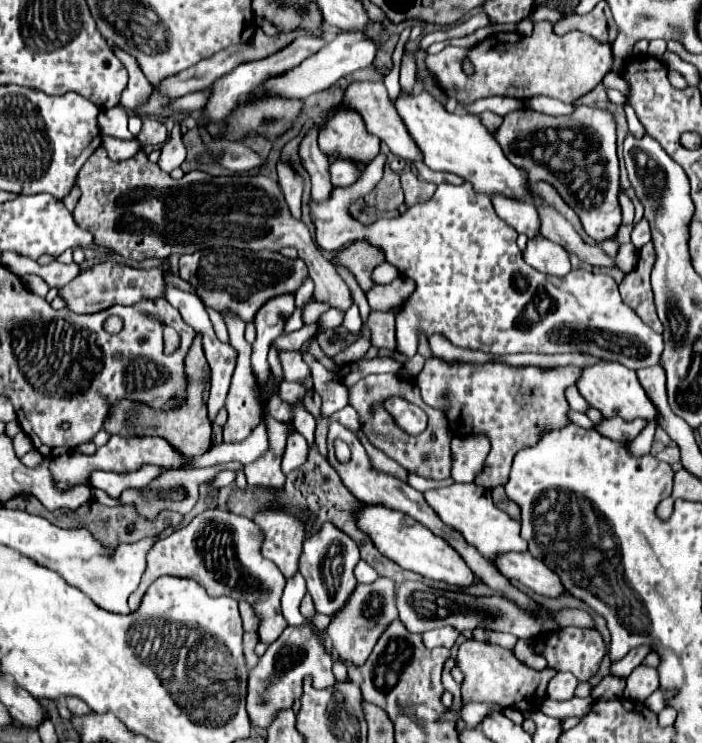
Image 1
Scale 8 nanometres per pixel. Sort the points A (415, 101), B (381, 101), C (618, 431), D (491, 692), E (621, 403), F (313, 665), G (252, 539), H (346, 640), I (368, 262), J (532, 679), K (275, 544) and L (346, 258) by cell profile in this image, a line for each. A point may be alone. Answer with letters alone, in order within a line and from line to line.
A
B
C
D J
E
F
G
H
I L
K

